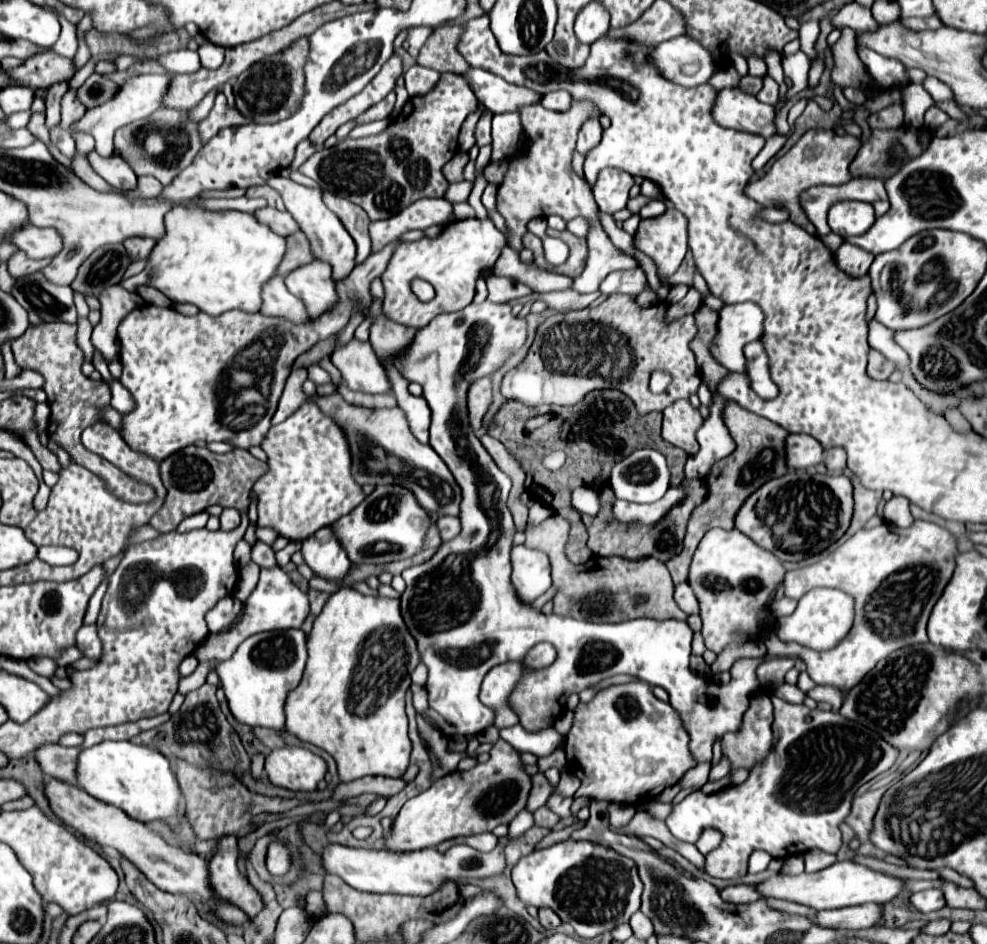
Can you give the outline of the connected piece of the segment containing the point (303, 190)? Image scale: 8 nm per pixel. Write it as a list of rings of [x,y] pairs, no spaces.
[[[282,176],[270,178],[268,184],[282,196],[286,210],[292,214],[292,218],[298,222],[300,230],[306,234],[306,238],[310,242],[312,256],[316,260],[328,262],[332,266],[332,278],[334,280],[346,278],[354,270],[354,266],[356,266],[356,244],[354,244],[352,236],[346,232],[344,224],[338,220],[338,216],[324,206],[324,202],[322,202],[322,190],[320,188],[300,186],[294,180],[282,178]]]

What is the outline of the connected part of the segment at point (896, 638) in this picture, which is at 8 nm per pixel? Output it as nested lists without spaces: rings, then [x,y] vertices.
[[[916,520],[910,528],[898,528],[896,524],[882,522],[880,526],[874,526],[870,530],[862,528],[854,536],[846,538],[844,542],[840,542],[828,554],[824,554],[822,558],[818,558],[812,564],[794,566],[798,562],[792,562],[788,564],[788,567],[786,564],[787,572],[784,577],[784,594],[795,600],[802,598],[806,594],[806,590],[820,588],[820,586],[838,588],[838,590],[846,592],[848,596],[852,596],[854,598],[854,624],[852,624],[848,636],[838,646],[824,650],[824,652],[808,650],[798,644],[786,644],[786,642],[778,640],[776,634],[766,634],[762,638],[762,642],[766,644],[770,656],[798,654],[806,662],[808,674],[816,684],[834,686],[846,696],[856,686],[856,682],[860,682],[860,678],[864,678],[882,658],[886,658],[894,650],[900,650],[904,646],[918,644],[918,642],[928,642],[926,622],[928,622],[932,606],[940,598],[944,586],[948,584],[948,580],[954,572],[956,554],[958,554],[958,550],[956,550],[956,540],[952,538],[952,534],[948,534],[948,530],[944,530],[932,522]]]

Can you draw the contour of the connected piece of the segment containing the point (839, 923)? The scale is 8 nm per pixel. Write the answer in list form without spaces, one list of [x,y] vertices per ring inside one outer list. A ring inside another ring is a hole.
[[[860,904],[850,908],[838,908],[838,910],[826,910],[818,912],[814,918],[816,924],[828,926],[828,928],[872,928],[882,918],[882,906],[880,904]]]

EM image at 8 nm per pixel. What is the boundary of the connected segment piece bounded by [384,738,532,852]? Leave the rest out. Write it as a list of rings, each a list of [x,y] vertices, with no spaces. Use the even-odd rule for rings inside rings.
[[[498,740],[490,750],[490,760],[476,764],[468,772],[452,772],[436,780],[426,792],[410,798],[394,818],[390,834],[384,838],[384,848],[390,852],[412,852],[440,842],[492,832],[498,824],[508,824],[522,808],[526,808],[530,776],[524,772],[518,750],[506,740]]]

